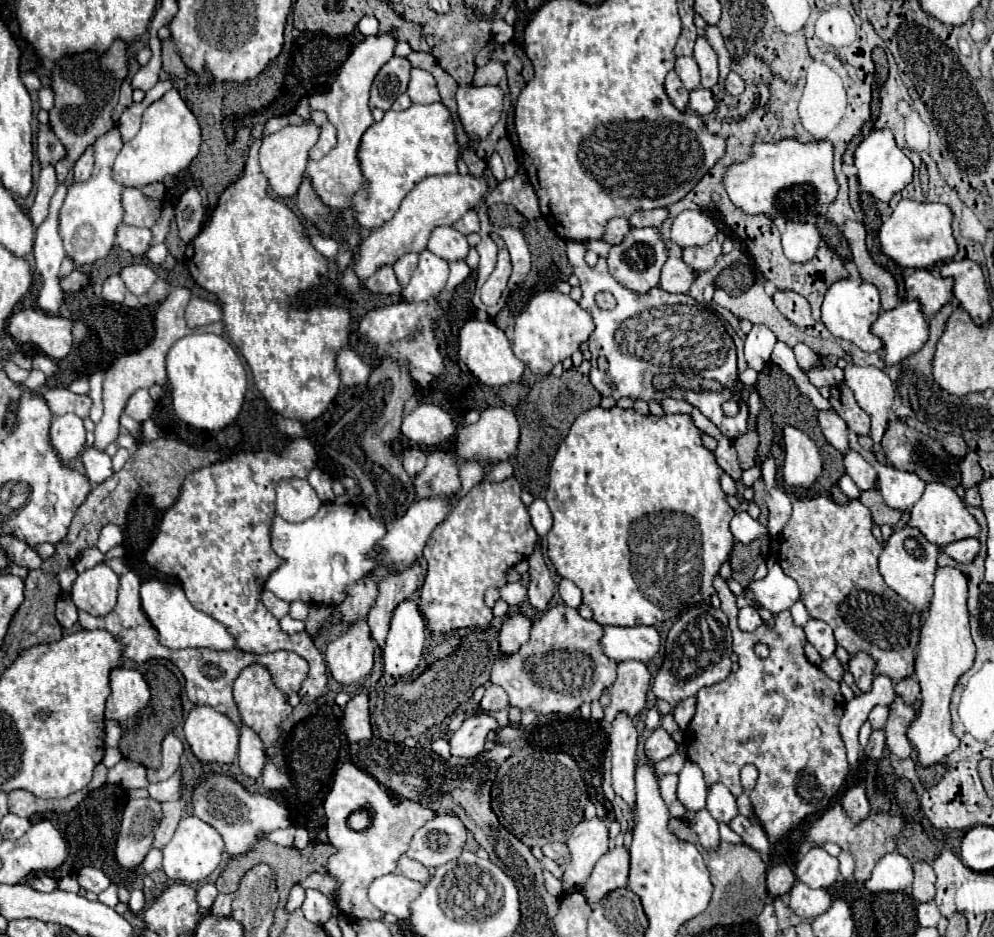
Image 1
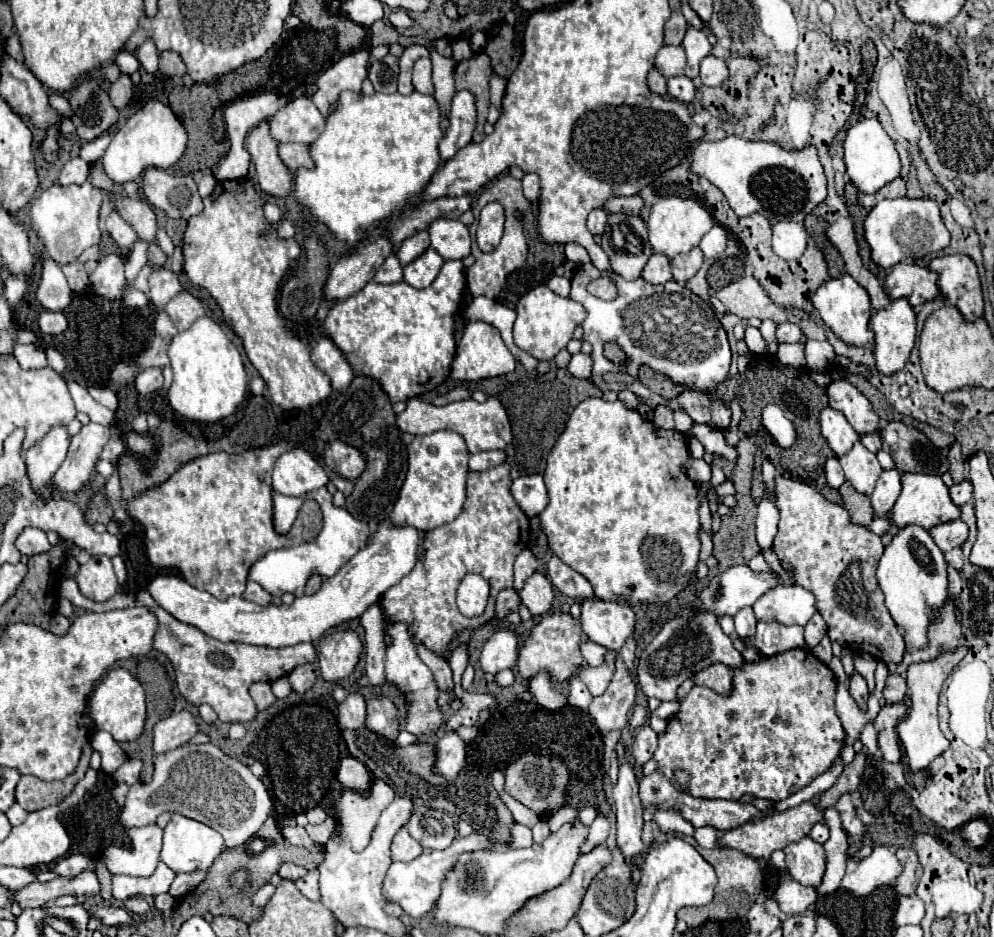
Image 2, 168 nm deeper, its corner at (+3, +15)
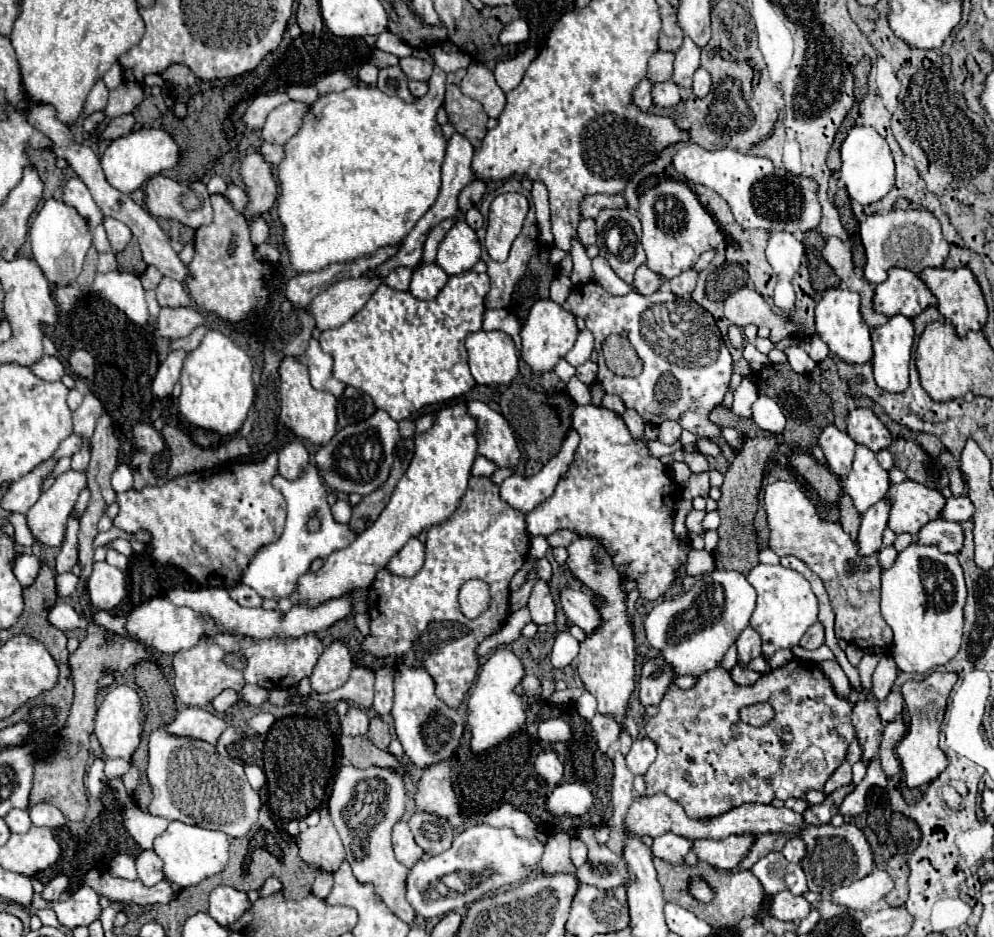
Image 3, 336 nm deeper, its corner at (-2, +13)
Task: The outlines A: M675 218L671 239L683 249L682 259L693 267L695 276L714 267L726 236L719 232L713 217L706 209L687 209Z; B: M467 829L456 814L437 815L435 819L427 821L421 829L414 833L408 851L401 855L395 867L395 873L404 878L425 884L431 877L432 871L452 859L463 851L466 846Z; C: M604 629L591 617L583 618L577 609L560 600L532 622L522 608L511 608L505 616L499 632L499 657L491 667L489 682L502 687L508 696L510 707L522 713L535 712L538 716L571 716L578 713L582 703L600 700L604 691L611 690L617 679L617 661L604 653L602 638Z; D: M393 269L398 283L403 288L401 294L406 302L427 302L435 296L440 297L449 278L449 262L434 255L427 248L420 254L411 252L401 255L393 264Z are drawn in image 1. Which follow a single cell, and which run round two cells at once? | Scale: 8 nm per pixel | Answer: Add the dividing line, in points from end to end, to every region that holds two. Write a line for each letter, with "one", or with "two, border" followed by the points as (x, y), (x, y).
A: two, border (719, 232), (707, 242), (701, 245), (687, 246), (683, 250)
B: two, border (405, 855), (423, 864), (430, 870)
C: two, border (533, 622), (530, 627), (529, 637), (524, 644), (509, 654), (500, 653)
D: two, border (418, 254), (416, 266), (403, 288)

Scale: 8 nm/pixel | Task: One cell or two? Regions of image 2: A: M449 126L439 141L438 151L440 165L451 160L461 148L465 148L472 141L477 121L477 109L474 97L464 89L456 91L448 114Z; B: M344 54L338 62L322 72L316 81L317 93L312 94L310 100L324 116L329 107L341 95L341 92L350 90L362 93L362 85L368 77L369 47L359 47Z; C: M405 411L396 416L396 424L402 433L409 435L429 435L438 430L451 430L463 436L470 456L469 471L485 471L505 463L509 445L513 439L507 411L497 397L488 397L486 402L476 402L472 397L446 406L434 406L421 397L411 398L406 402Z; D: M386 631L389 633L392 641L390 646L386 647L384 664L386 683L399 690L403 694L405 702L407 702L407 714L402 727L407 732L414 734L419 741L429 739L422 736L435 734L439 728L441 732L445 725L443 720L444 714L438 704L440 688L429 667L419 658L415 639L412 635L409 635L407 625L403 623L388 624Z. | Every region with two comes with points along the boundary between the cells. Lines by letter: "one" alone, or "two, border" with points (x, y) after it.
A: one
B: one
C: two, border (506, 451), (484, 450), (470, 454)
D: one

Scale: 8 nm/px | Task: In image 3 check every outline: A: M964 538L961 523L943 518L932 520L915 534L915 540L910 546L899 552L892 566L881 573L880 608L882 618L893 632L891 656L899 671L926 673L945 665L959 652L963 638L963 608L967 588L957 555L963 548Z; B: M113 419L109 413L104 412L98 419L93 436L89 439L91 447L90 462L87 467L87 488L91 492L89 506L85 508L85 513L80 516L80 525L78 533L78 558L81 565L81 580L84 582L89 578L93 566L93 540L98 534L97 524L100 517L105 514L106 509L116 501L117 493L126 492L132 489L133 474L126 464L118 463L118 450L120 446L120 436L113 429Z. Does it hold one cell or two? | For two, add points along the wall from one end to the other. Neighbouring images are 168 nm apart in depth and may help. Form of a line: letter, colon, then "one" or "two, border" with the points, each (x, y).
A: two, border (914, 541), (934, 544), (941, 551), (956, 555)
B: two, border (117, 462), (110, 475), (110, 484), (116, 493)

